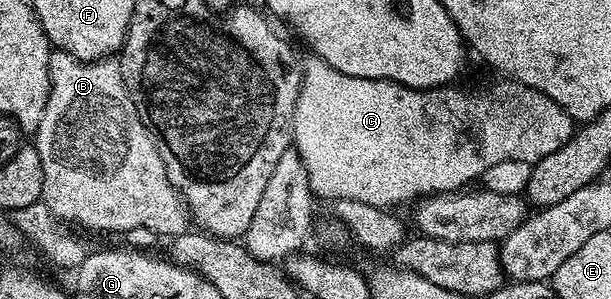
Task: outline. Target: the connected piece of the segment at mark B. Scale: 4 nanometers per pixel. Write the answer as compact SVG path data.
M53 49L50 92L34 145L38 156L42 156L42 201L57 219L69 218L94 230L153 230L167 236L188 233L190 215L166 176L156 140L126 88L119 61L80 62L67 50Z

